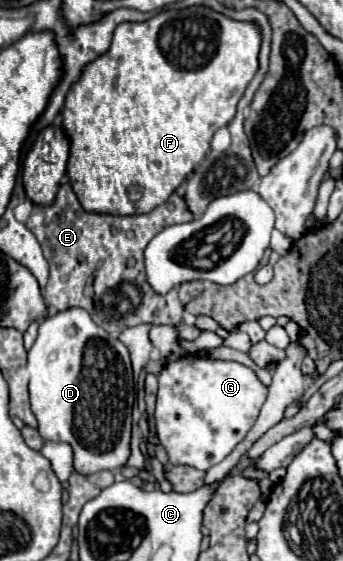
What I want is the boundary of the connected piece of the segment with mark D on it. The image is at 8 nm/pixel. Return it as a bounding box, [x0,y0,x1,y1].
[27,308,135,474]

